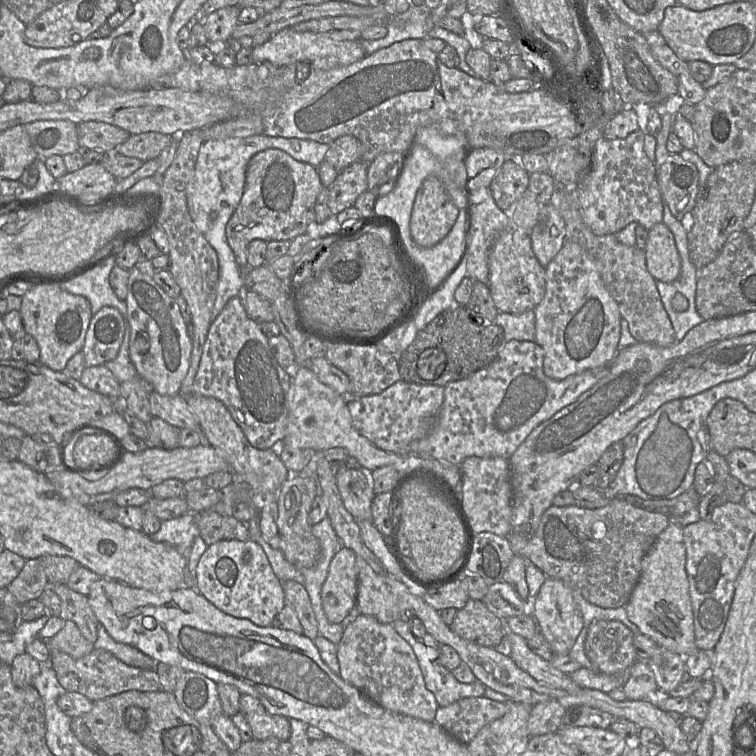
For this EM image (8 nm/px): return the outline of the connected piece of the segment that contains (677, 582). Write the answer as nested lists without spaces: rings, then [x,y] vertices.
[[[671,521],[643,558],[640,578],[624,607],[629,620],[660,647],[683,657],[699,650],[695,643],[694,614],[686,572],[683,527],[678,523]]]

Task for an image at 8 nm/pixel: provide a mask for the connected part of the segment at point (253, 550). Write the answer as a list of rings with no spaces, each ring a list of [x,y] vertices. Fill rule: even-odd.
[[[251,539],[247,541],[220,540],[209,545],[197,566],[196,589],[224,613],[235,618],[248,619],[260,627],[272,626],[275,616],[285,607],[282,582],[275,575],[262,547]]]

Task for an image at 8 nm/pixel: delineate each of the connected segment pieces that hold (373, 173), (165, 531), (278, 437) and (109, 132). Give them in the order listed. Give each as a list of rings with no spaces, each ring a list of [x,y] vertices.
[[[399,152],[378,155],[368,165],[368,190],[376,196],[388,194],[393,189],[403,169],[405,156]]]
[[[188,512],[178,518],[161,520],[160,529],[149,537],[155,542],[167,543],[175,547],[187,558],[194,539],[200,535],[195,521],[195,513]]]
[[[240,296],[231,298],[209,327],[193,393],[221,401],[253,447],[278,450],[287,433],[290,385],[291,371],[278,364],[260,324],[247,315]]]
[[[88,121],[77,124],[77,136],[81,149],[95,149],[112,153],[131,134],[108,123]]]

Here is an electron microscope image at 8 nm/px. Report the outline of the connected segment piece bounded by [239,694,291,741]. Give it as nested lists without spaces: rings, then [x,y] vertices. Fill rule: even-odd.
[[[242,694],[239,712],[249,723],[253,739],[277,738],[278,740],[286,741],[290,738],[291,726],[289,719],[268,713],[256,698]]]

